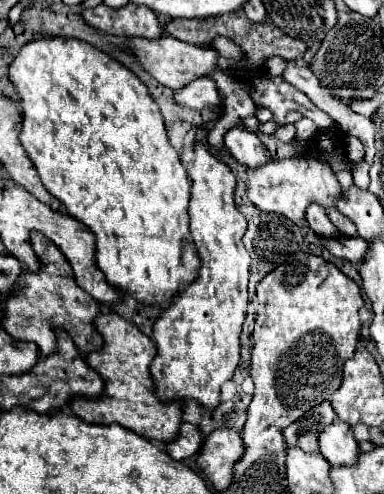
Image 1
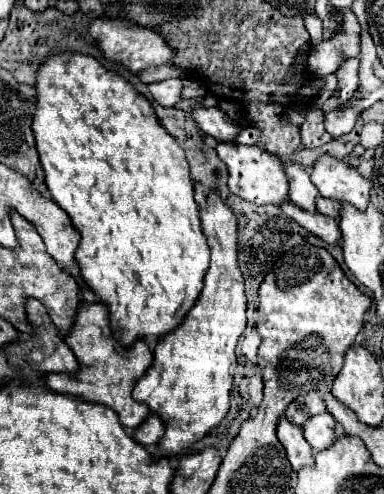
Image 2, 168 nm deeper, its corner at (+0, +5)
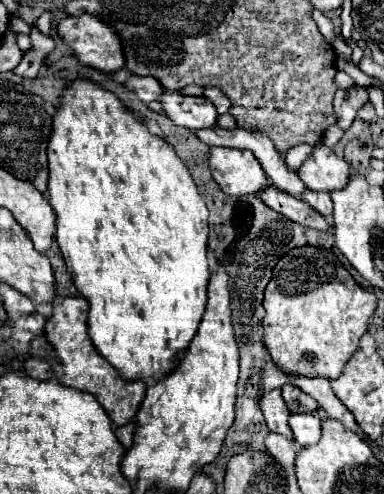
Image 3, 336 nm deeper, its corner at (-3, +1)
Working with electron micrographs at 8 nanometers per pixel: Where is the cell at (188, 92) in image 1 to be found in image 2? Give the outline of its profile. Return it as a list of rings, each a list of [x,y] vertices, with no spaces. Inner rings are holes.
[[[167,78],[161,82],[153,82],[153,84],[149,84],[149,92],[161,106],[169,108],[181,100],[181,96],[179,96],[181,94],[181,80],[179,78]]]

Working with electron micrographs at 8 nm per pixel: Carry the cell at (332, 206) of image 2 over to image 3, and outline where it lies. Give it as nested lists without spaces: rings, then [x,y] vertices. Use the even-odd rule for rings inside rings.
[[[306,190],[304,196],[302,196],[304,202],[308,202],[314,210],[318,210],[328,222],[332,222],[332,214],[334,214],[334,204],[330,200],[330,194],[324,194],[324,192],[312,192],[312,190]]]

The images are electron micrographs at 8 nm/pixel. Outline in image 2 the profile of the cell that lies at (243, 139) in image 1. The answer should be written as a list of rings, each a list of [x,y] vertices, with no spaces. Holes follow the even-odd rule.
[[[197,104],[197,106],[189,108],[189,114],[205,134],[209,134],[221,142],[231,142],[233,136],[239,132],[239,126],[219,108],[205,108],[205,106]]]

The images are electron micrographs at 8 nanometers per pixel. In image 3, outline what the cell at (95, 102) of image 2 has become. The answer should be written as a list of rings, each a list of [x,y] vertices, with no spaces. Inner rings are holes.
[[[78,78],[70,82],[62,96],[60,106],[52,114],[52,130],[48,140],[48,166],[50,166],[50,178],[48,178],[48,192],[50,192],[50,204],[56,212],[56,242],[62,250],[62,256],[66,260],[66,268],[72,274],[72,280],[80,294],[88,298],[90,302],[90,314],[88,314],[88,334],[92,336],[92,342],[96,342],[96,348],[106,360],[122,374],[126,380],[142,378],[146,386],[152,386],[160,376],[168,374],[176,360],[182,358],[182,350],[188,348],[192,336],[198,330],[198,322],[204,314],[206,306],[206,286],[210,280],[210,266],[208,266],[208,208],[198,194],[198,188],[184,166],[184,162],[176,156],[176,150],[160,136],[152,136],[134,114],[128,112],[128,108],[122,104],[122,100],[112,94],[110,90],[104,90],[92,80]]]

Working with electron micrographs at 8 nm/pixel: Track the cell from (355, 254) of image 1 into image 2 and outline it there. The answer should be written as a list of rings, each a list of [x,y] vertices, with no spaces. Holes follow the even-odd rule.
[[[285,202],[281,206],[281,210],[285,214],[289,214],[297,224],[301,224],[303,228],[307,228],[309,232],[317,234],[319,238],[323,238],[327,244],[337,244],[341,240],[341,232],[339,232],[339,224],[333,218],[327,218],[319,212],[305,212],[303,208],[297,208],[293,202]]]

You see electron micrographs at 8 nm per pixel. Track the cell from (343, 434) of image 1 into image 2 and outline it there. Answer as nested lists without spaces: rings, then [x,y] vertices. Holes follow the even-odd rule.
[[[329,412],[311,416],[309,420],[305,420],[305,424],[303,424],[303,436],[311,444],[313,452],[325,450],[327,446],[333,444],[333,440],[335,440],[333,428],[335,428],[335,418]]]

